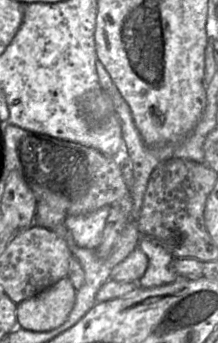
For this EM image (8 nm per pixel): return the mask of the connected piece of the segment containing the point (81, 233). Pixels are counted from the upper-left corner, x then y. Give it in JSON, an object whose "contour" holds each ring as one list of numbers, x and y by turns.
{"contour":[[111,206,84,215,68,215,63,225,72,235,77,246,95,249,101,243,104,227]]}

